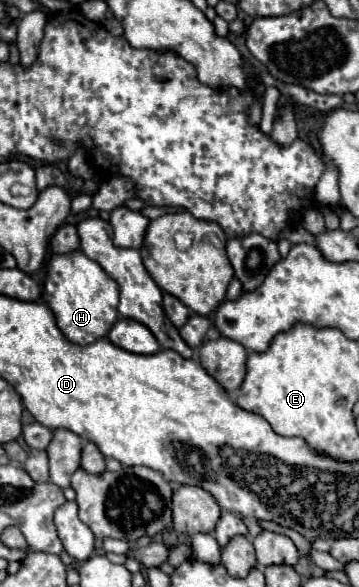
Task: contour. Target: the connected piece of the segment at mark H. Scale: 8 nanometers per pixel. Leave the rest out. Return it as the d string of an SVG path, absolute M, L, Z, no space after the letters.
M81 251L53 255L47 263L45 301L55 313L63 335L77 345L89 345L107 337L109 329L117 321L119 285L101 269L99 263L93 263Z

